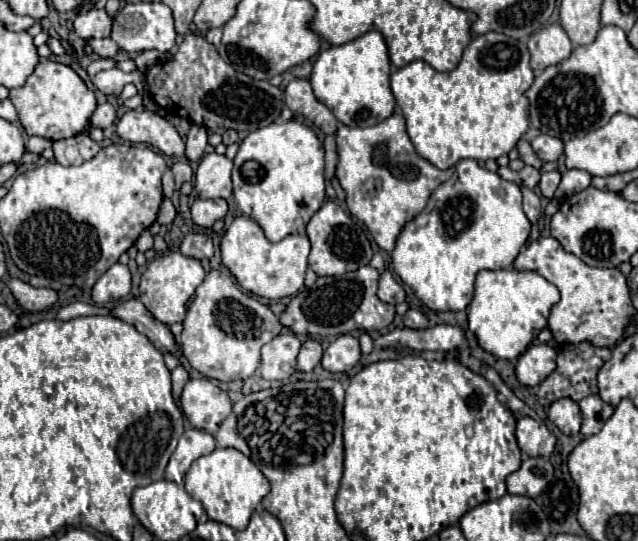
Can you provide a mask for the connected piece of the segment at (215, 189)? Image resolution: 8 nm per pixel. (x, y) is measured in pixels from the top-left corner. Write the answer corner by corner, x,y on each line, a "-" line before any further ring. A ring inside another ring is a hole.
216,152
202,156
196,170
196,190
200,198
224,198
232,196
232,160

